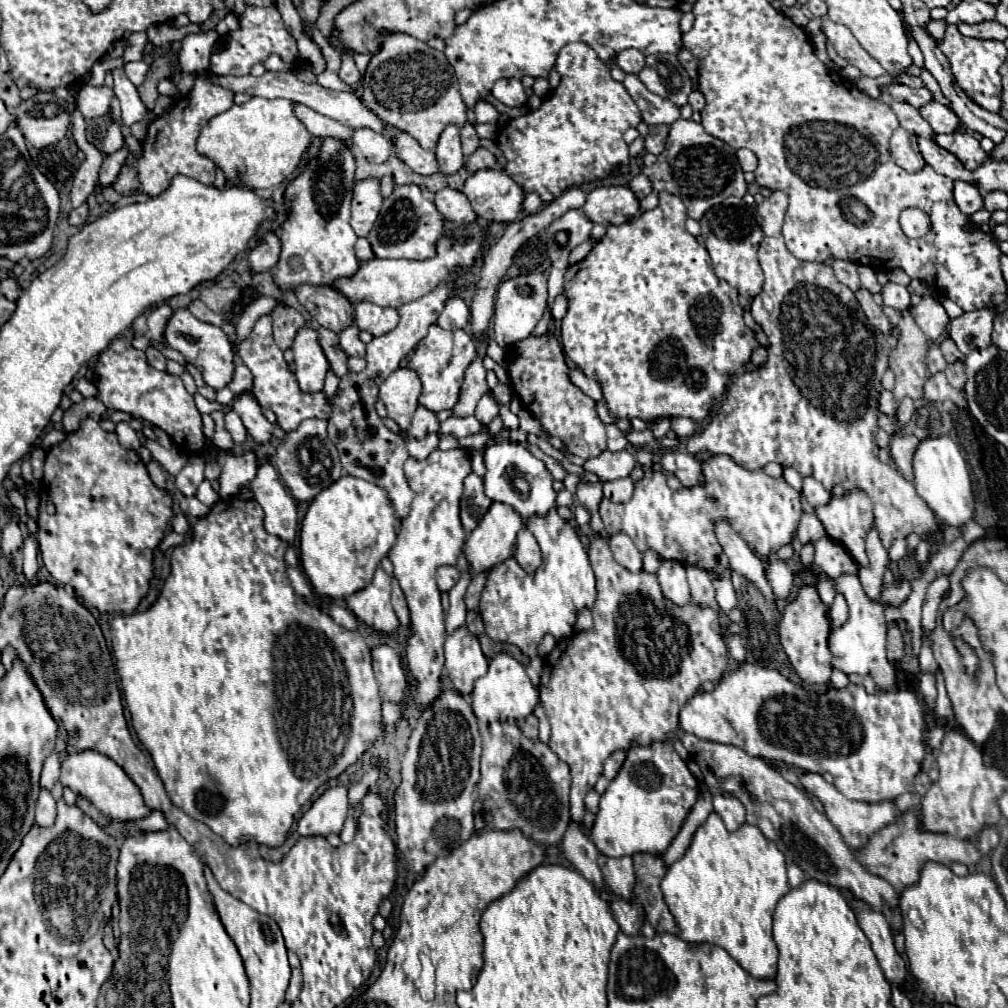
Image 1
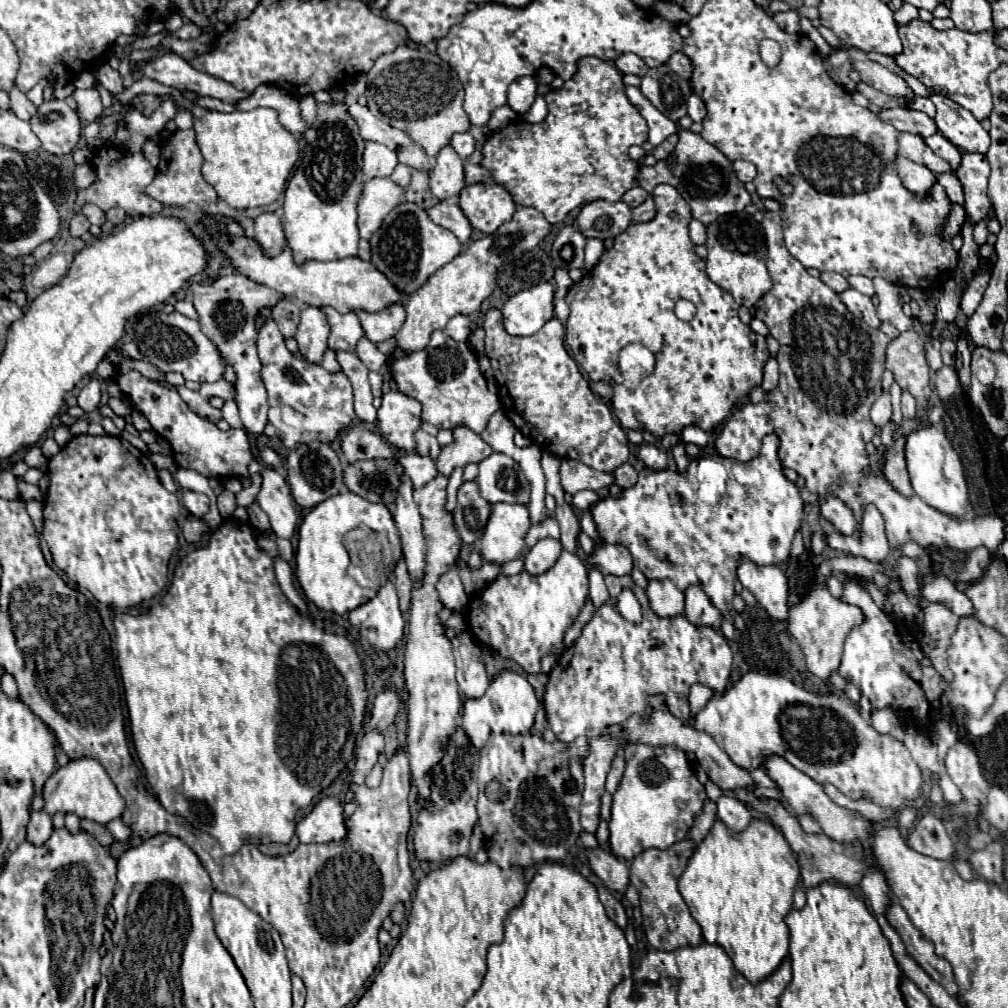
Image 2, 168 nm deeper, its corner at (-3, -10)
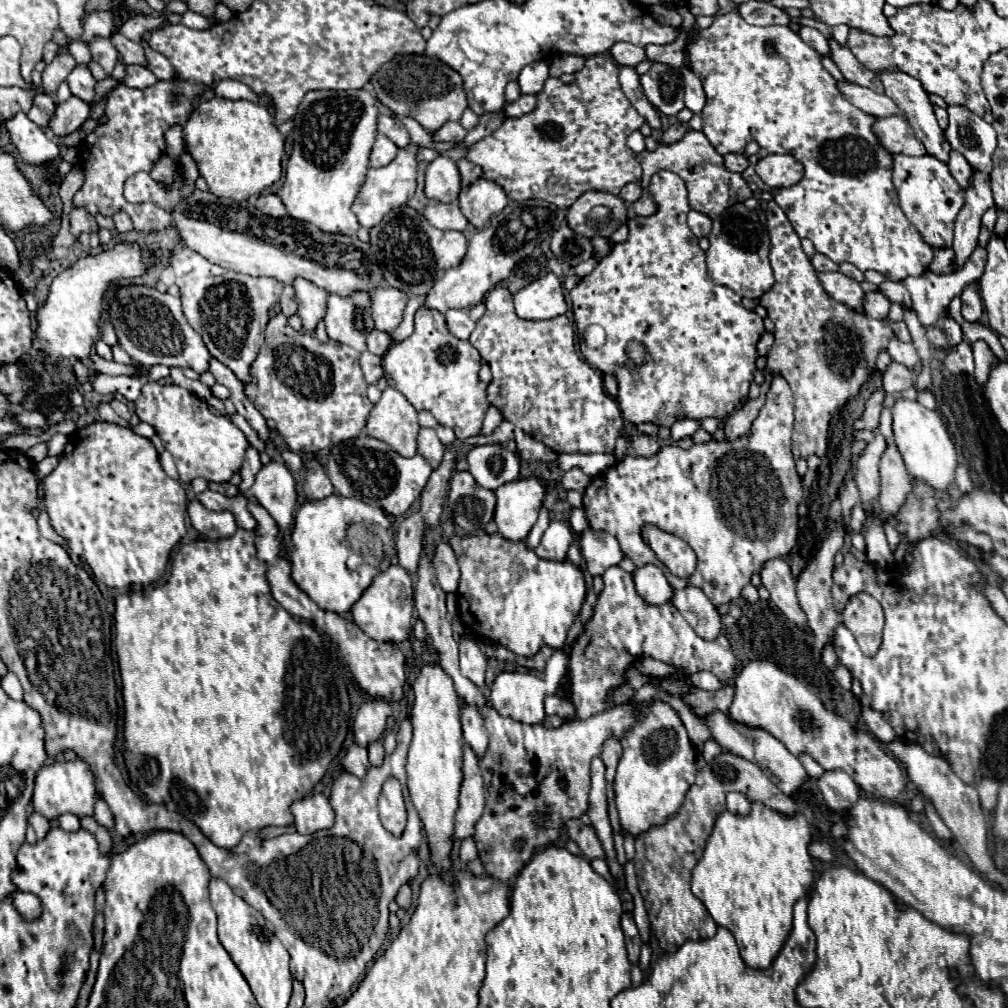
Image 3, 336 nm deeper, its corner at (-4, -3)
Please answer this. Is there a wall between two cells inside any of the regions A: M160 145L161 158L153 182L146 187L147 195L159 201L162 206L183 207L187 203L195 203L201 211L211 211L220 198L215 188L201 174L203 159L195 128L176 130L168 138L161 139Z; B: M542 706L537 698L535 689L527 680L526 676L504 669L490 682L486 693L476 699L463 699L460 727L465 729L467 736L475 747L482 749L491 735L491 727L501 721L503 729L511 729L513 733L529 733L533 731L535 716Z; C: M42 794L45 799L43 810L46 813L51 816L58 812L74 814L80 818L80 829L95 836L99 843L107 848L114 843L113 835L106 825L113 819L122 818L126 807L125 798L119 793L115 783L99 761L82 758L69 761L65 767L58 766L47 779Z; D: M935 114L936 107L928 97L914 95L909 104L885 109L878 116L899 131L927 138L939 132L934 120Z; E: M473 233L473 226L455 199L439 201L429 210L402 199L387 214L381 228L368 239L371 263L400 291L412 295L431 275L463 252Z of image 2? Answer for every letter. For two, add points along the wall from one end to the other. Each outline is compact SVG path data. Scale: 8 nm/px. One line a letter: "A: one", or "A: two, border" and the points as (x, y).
A: one
B: one
C: two, border (80, 818), (86, 817), (105, 825)
D: two, border (904, 106), (925, 112), (933, 118)
E: two, border (427, 210), (426, 213), (437, 224), (446, 228), (464, 245)

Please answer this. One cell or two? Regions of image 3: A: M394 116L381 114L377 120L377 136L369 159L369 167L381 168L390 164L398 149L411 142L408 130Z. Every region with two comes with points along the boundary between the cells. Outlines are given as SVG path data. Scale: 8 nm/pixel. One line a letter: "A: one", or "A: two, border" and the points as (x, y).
A: two, border (377, 133), (386, 135), (399, 148)

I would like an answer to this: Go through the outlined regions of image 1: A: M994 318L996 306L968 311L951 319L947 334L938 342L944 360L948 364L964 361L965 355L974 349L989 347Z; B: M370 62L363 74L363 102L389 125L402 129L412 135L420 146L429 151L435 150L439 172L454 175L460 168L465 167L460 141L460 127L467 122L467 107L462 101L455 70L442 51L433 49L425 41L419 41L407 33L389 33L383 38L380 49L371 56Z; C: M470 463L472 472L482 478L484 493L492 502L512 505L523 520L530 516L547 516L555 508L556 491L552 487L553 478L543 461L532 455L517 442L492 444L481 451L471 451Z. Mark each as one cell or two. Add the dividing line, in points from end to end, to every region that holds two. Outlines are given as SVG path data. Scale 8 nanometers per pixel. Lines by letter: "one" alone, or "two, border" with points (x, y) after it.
A: two, border (946, 335), (950, 337), (964, 356)
B: two, border (459, 127), (456, 124), (449, 124), (437, 138), (435, 149)
C: two, border (483, 450), (482, 459), (485, 467), (483, 477)

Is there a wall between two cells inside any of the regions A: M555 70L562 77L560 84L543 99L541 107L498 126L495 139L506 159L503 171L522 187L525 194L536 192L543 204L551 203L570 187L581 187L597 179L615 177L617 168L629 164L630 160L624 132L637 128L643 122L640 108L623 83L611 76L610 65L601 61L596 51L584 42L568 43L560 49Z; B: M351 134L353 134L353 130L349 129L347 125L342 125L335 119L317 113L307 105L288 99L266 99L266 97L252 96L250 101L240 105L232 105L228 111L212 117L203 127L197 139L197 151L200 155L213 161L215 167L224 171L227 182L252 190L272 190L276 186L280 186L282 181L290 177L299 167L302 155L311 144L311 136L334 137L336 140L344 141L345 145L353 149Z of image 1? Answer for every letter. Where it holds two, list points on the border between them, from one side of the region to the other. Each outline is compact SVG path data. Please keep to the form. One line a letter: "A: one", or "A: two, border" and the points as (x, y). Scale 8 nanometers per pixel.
A: one
B: two, border (293, 102), (293, 113), (311, 135)

